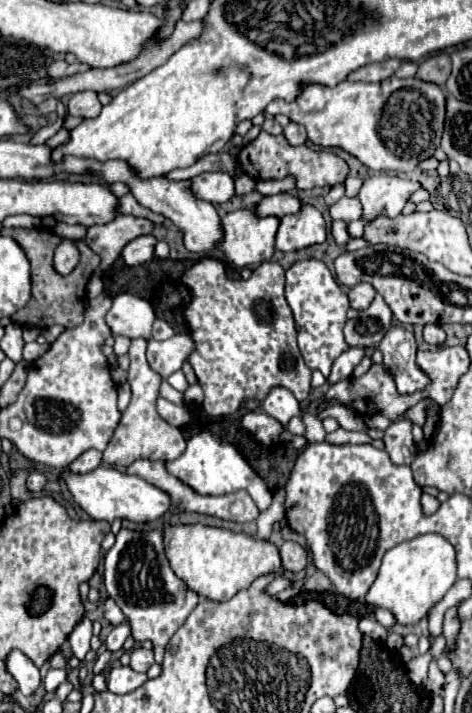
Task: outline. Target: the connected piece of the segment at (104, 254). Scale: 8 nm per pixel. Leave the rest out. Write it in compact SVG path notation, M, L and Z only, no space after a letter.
M121 214L109 224L87 228L87 234L83 240L87 242L87 246L91 246L93 252L97 252L101 256L101 272L105 272L113 266L113 262L119 258L121 250L133 238L151 234L153 228L155 228L155 224L149 222L147 218Z

